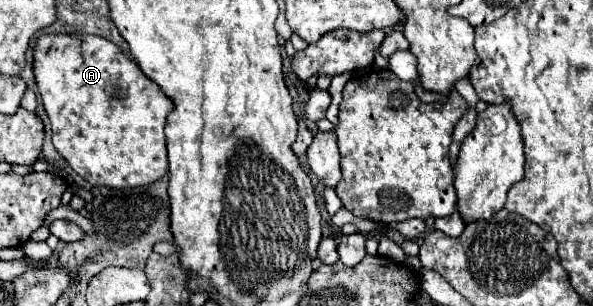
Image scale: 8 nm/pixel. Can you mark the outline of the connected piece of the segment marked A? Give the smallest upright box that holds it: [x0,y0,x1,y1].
[34,33,172,189]

